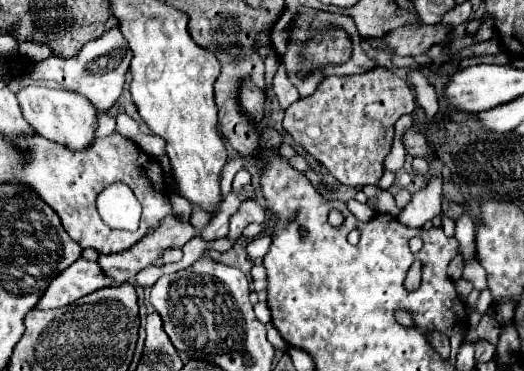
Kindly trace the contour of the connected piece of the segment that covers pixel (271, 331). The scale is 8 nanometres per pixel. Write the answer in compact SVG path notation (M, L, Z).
M267 323L265 327L267 327L267 337L269 337L269 343L271 343L275 349L285 351L285 349L287 349L287 343L281 339L281 335L279 335L279 331L273 327L273 323Z

